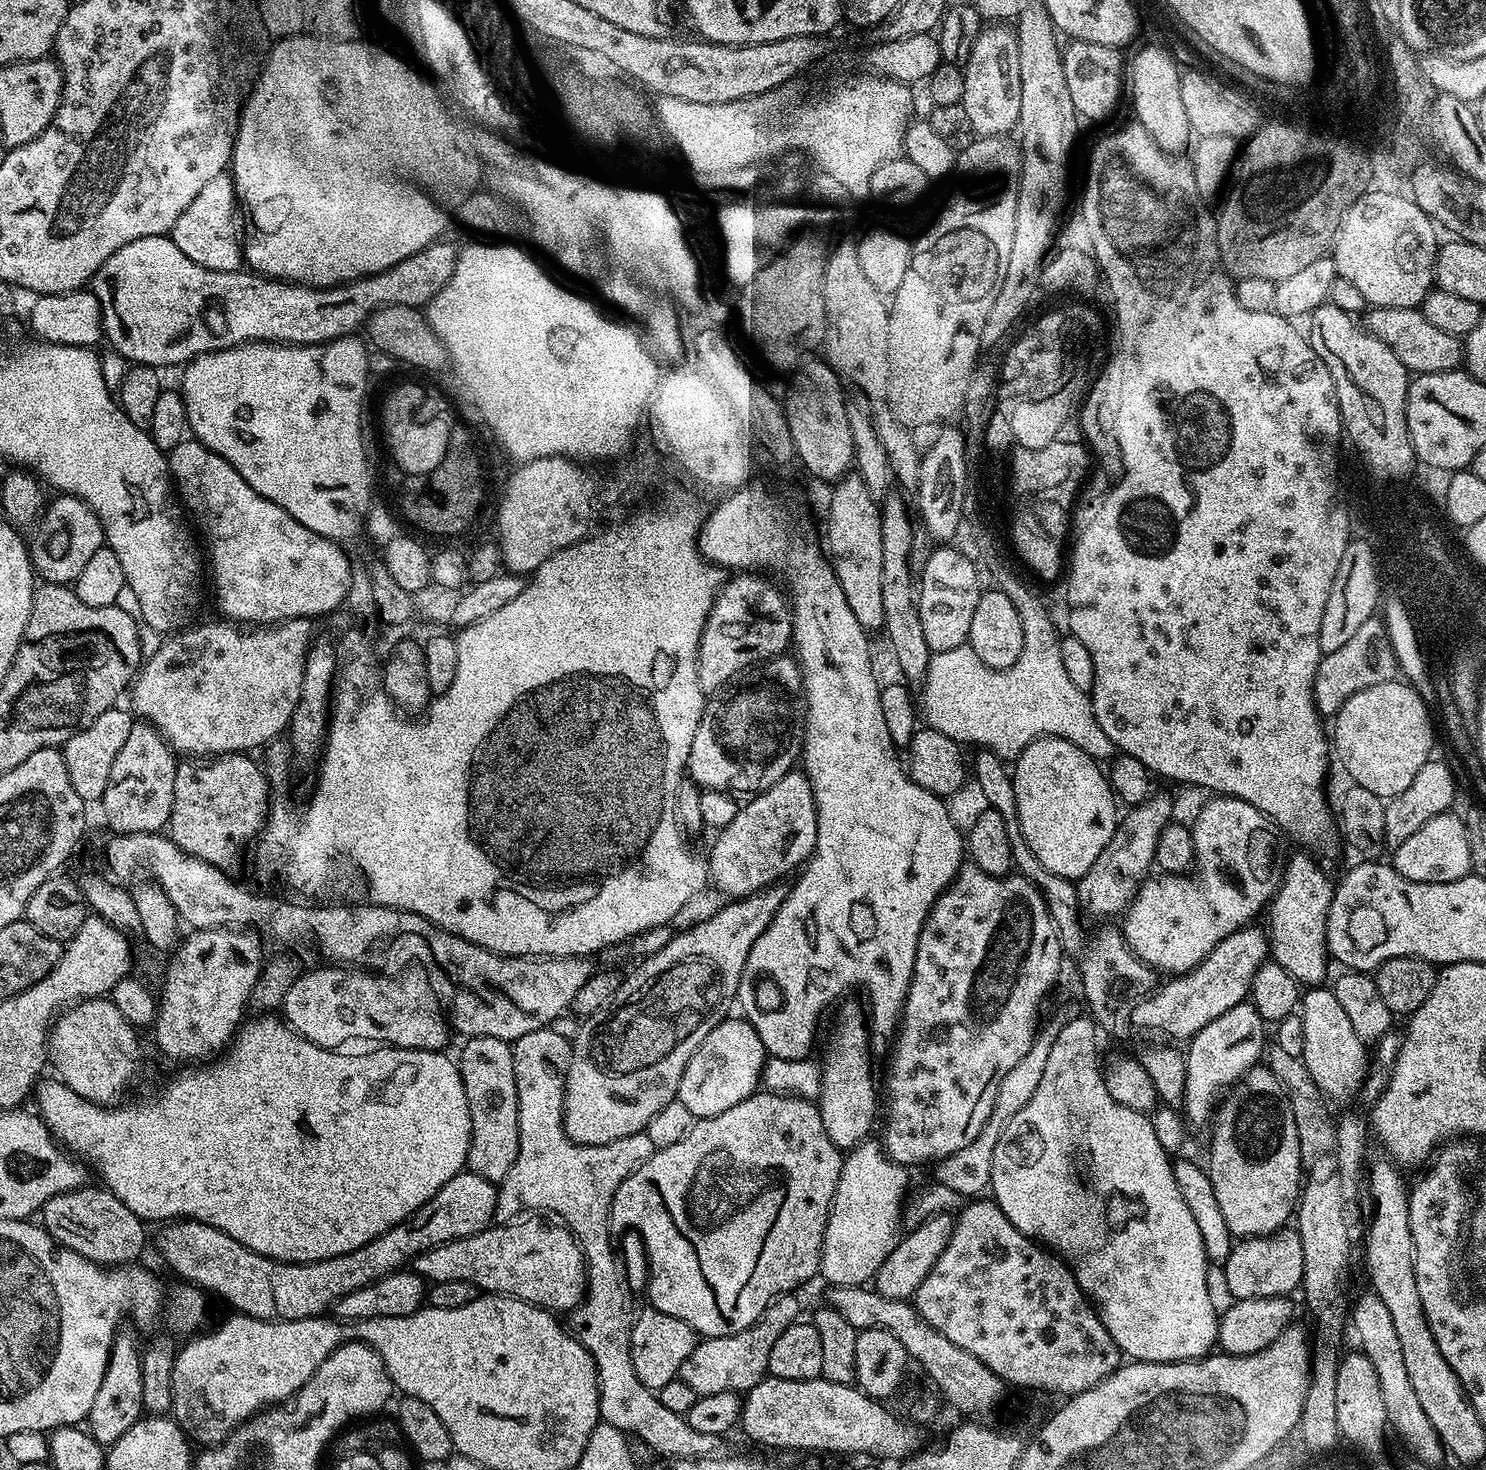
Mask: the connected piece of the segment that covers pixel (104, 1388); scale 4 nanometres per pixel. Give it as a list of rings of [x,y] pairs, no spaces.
[[[121,1331],[112,1341],[112,1353],[108,1359],[108,1369],[102,1378],[102,1386],[98,1386],[98,1394],[94,1398],[94,1406],[90,1406],[90,1414],[86,1421],[87,1431],[99,1444],[111,1446],[134,1426],[145,1415],[142,1402],[142,1344],[136,1341],[132,1332]]]

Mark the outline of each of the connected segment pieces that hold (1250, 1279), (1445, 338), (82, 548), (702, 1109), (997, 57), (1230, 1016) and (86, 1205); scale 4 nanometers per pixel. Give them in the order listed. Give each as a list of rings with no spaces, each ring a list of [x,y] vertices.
[[[1285,1226],[1279,1232],[1268,1236],[1240,1238],[1233,1243],[1226,1262],[1222,1265],[1224,1284],[1233,1301],[1246,1298],[1270,1298],[1271,1296],[1291,1297],[1292,1291],[1301,1287],[1302,1238],[1295,1227]]]
[[[1369,307],[1366,327],[1374,334],[1374,338],[1382,338],[1382,342],[1386,342],[1386,346],[1398,354],[1398,362],[1402,362],[1409,373],[1455,372],[1465,363],[1466,348],[1461,337],[1437,330],[1430,322],[1426,322],[1423,311],[1413,308]]]
[[[60,494],[55,498],[57,500],[53,504],[51,501],[43,509],[32,540],[30,536],[30,555],[35,575],[41,581],[68,586],[75,582],[78,574],[82,574],[90,557],[99,548],[105,547],[104,528],[94,510],[90,510],[90,506],[78,497]]]
[[[729,1018],[722,1021],[702,1038],[702,1046],[698,1046],[690,1062],[686,1062],[682,1082],[676,1091],[679,1107],[690,1110],[693,1118],[703,1118],[738,1106],[738,1102],[761,1087],[765,1063],[762,1038],[758,1038],[758,1030],[754,1030],[749,1020]]]
[[[1000,22],[981,27],[967,60],[962,65],[964,81],[960,103],[970,118],[970,126],[976,136],[1001,136],[1013,131],[1018,122],[1018,98],[1020,83],[1014,63],[1017,56],[1016,33],[1011,27],[1003,28]]]
[[[1245,1002],[1226,1010],[1222,1018],[1214,1018],[1214,1022],[1209,1022],[1207,1026],[1202,1026],[1191,1040],[1187,1041],[1185,1060],[1186,1080],[1183,1113],[1189,1125],[1207,1125],[1213,1119],[1214,1113],[1221,1103],[1222,1097],[1233,1086],[1240,1083],[1251,1068],[1257,1067],[1261,1063],[1266,1051],[1266,1041],[1264,1042],[1264,1028],[1266,1021],[1258,1014],[1258,1010],[1251,1004]]]
[[[85,1186],[76,1188],[72,1192],[63,1192],[44,1203],[42,1209],[42,1227],[51,1234],[64,1248],[82,1254],[88,1260],[95,1260],[101,1266],[123,1266],[141,1258],[140,1251],[144,1248],[145,1221],[139,1220],[130,1209],[107,1187],[91,1188]]]

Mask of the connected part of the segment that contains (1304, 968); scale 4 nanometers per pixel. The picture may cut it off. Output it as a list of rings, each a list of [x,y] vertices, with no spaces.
[[[1307,851],[1289,855],[1284,877],[1266,909],[1268,947],[1271,959],[1301,986],[1320,986],[1328,976],[1328,908],[1332,904],[1334,880],[1331,880]]]

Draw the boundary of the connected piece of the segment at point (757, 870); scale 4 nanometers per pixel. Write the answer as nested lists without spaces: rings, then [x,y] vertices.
[[[803,771],[787,772],[782,779],[774,782],[770,790],[751,797],[745,806],[737,807],[734,822],[730,826],[719,829],[716,841],[712,844],[712,853],[707,853],[706,863],[711,887],[725,892],[728,898],[743,898],[761,892],[772,884],[781,883],[800,863],[811,861],[816,851],[818,838],[818,818],[816,817],[816,803],[807,776]]]

